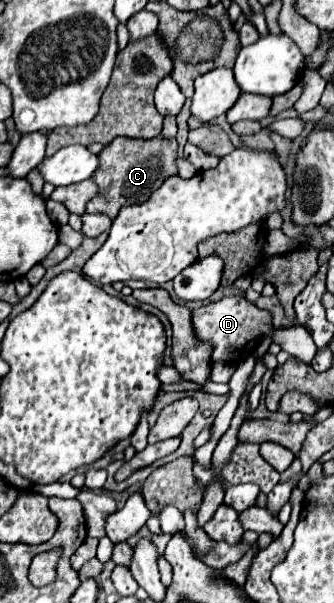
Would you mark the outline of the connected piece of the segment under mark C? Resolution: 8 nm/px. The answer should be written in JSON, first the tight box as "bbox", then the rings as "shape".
{"bbox":[88,136,178,218],"shape":[[[156,136],[152,140],[136,140],[136,138],[116,138],[110,142],[100,154],[100,166],[94,172],[94,180],[100,192],[88,202],[88,214],[106,214],[108,218],[116,218],[120,208],[126,204],[142,204],[162,186],[164,178],[176,176],[176,154],[178,144],[176,138]]]}

